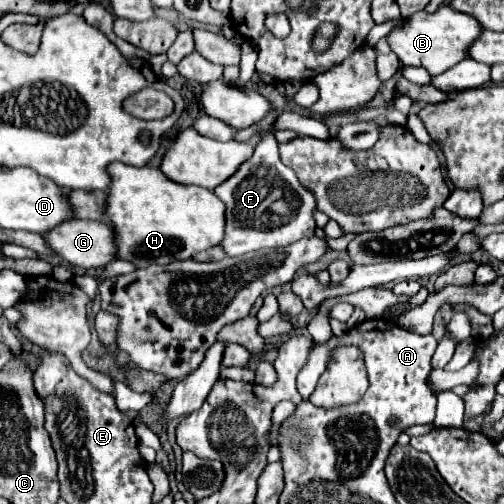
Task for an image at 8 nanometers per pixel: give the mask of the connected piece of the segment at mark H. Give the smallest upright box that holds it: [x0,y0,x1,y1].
[107,162,225,268]

